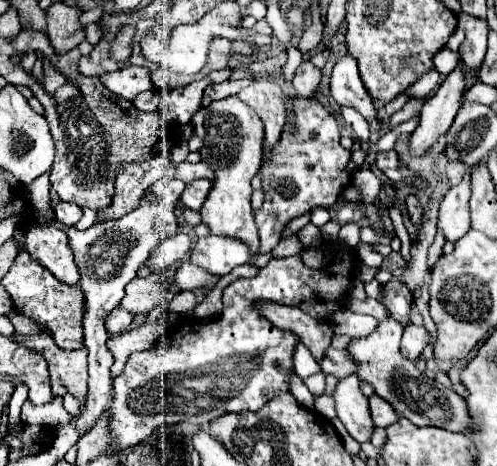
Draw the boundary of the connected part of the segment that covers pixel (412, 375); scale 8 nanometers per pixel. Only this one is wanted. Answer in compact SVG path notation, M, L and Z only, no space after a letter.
M387 316L385 320L377 324L375 332L371 332L365 338L353 338L349 342L347 354L357 364L357 378L361 382L371 384L375 392L385 402L389 402L399 416L411 420L415 426L435 426L449 432L461 432L463 428L471 424L465 400L453 390L447 390L445 386L441 386L439 382L435 386L435 380L427 378L421 370L417 370L413 360L401 354L401 348L399 348L401 334L403 334L403 326L395 318Z

